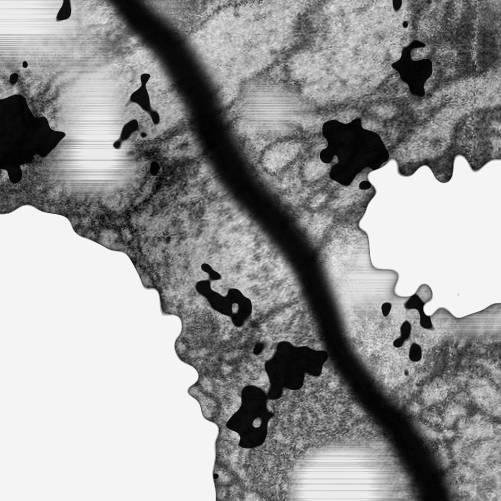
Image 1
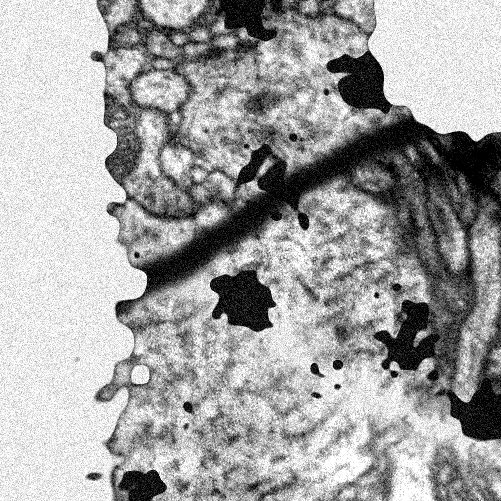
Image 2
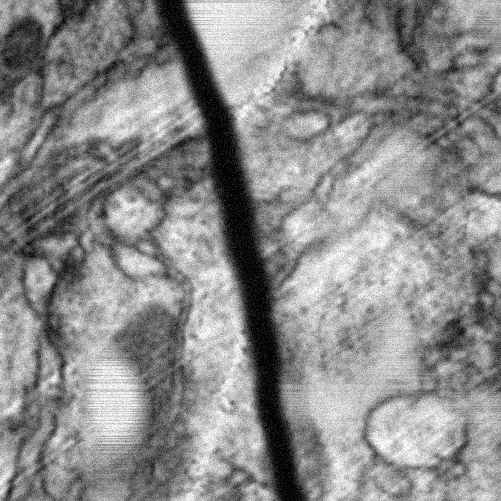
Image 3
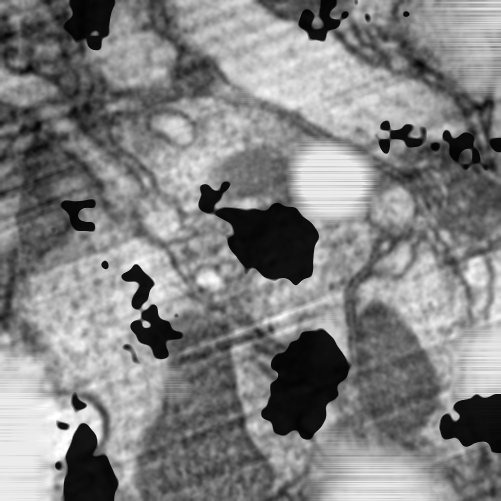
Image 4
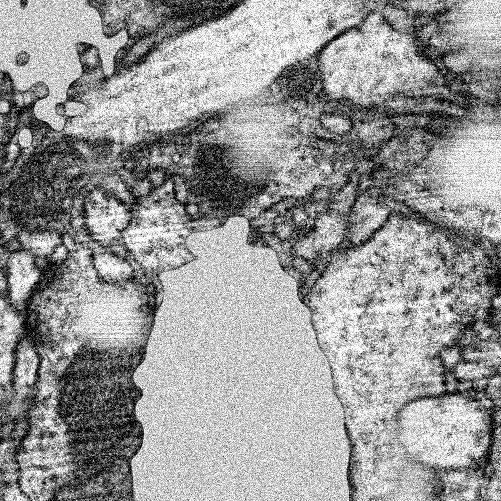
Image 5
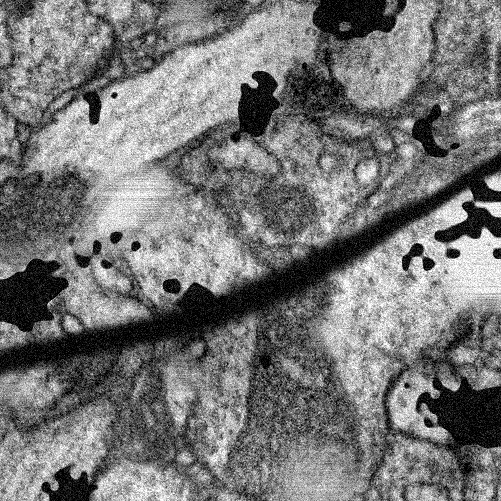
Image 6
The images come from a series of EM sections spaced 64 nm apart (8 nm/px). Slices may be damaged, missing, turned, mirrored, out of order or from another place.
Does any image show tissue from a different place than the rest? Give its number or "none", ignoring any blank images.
2

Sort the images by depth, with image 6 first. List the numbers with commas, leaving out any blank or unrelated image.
6, 1, 4, 3, 5

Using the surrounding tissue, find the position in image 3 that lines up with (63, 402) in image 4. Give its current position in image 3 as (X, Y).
(411, 402)

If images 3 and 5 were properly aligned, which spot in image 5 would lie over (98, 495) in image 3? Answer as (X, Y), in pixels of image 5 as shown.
(73, 494)

